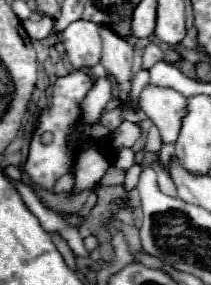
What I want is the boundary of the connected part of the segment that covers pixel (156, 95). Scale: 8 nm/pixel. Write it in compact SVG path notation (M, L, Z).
M145 85L139 95L139 107L159 129L163 143L177 141L181 129L181 117L185 115L185 101L179 91L159 85Z

